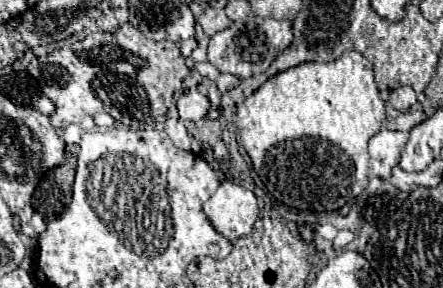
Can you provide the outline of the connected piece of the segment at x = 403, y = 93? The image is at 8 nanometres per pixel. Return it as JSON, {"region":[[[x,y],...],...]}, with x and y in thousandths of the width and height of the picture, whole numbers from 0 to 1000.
{"region":[[[901,302],[901,309],[883,316],[878,351],[896,385],[919,385],[941,358],[941,323],[928,302]]]}

